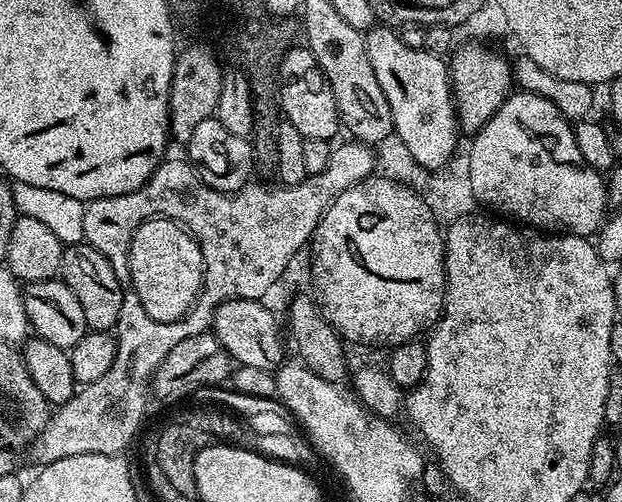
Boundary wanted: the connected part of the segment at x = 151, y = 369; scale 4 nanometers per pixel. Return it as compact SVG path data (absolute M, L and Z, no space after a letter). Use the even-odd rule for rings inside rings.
M356 141L340 143L334 146L327 169L318 175L306 175L299 185L270 185L268 182L253 181L233 194L216 191L197 174L197 168L184 158L166 158L157 166L145 186L135 189L131 193L123 193L119 197L103 197L90 199L85 203L83 213L84 242L90 243L107 261L111 261L111 269L115 269L115 277L119 277L119 285L123 289L123 309L119 313L119 321L115 328L117 336L117 352L111 369L99 377L99 381L86 383L67 402L60 404L50 414L47 425L39 437L31 445L33 459L37 465L63 461L63 457L75 457L83 453L103 453L104 455L119 455L128 452L132 445L141 422L145 419L145 406L151 403L151 384L153 374L159 365L183 337L195 337L206 334L212 328L213 314L217 306L229 299L264 300L265 294L278 282L282 282L287 261L295 257L297 251L302 250L312 240L319 221L325 211L333 204L339 193L343 193L353 183L370 178L376 170L376 152L368 145ZM163 215L168 219L182 224L186 231L197 240L202 251L204 263L204 286L197 295L197 301L181 319L174 323L152 320L147 315L139 297L132 285L131 269L128 255L131 249L132 237L144 222L154 216Z

